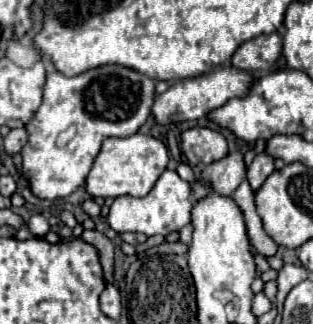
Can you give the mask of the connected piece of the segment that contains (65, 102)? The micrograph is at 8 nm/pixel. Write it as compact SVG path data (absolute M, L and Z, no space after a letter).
M107 64L73 78L59 70L47 74L43 104L25 124L29 140L21 150L23 176L29 180L31 192L47 200L73 194L83 186L83 180L99 154L101 142L105 138L125 138L135 134L149 118L153 102L155 80L125 66Z

